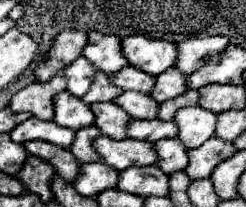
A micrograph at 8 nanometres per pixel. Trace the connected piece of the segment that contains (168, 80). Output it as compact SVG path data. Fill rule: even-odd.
M174 67L160 73L156 77L156 85L152 89L152 97L158 101L158 103L164 103L168 99L174 99L178 95L182 95L184 91L188 91L188 85L186 85L186 75L182 71L176 71Z

